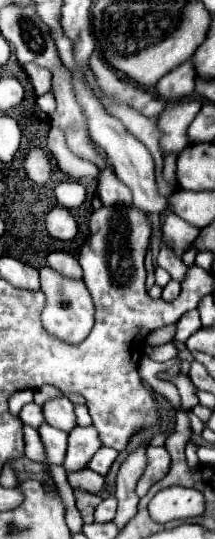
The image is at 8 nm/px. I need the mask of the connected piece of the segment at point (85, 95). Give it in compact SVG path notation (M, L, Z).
M73 73L73 85L75 85L75 93L77 93L77 99L83 107L83 113L87 115L87 121L89 121L89 133L91 133L91 139L107 153L115 173L119 175L119 179L123 179L123 183L127 183L133 191L133 205L147 211L147 213L165 213L167 211L167 197L159 195L157 191L157 183L155 183L155 167L153 167L153 157L151 153L147 151L147 147L143 143L139 143L121 123L119 119L107 115L99 101L93 97L91 89L85 85L85 81L79 77L79 73Z

